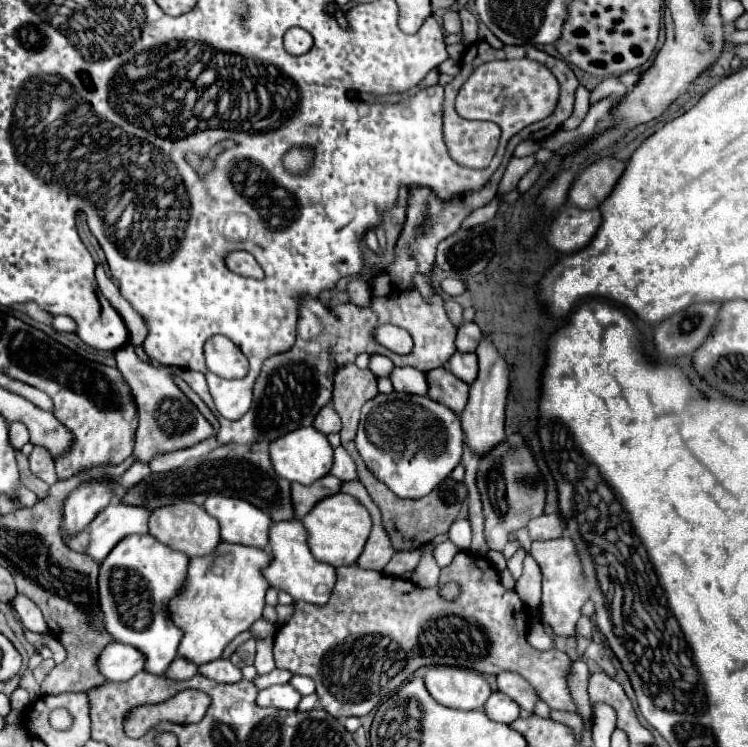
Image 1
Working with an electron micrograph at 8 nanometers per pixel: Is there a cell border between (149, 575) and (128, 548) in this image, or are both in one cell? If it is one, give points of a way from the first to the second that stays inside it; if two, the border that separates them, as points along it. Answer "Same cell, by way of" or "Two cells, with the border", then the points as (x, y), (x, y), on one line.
Same cell, by way of (150, 566)

